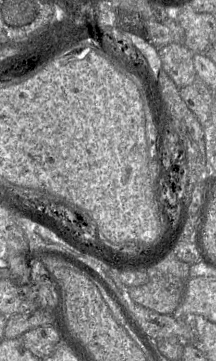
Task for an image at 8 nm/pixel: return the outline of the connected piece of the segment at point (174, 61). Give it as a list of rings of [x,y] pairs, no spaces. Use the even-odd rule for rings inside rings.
[[[168,44],[159,49],[162,69],[180,89],[190,85],[196,79],[193,64],[194,53],[185,45]]]

